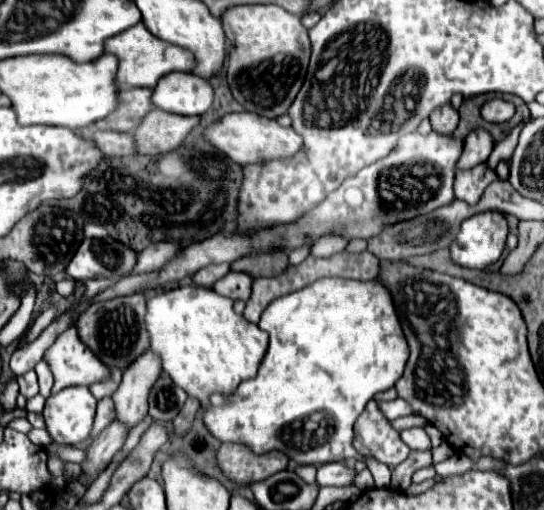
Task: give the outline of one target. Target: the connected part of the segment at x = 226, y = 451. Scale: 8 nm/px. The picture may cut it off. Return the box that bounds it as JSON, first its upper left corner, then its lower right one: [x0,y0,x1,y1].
[216,445,288,485]

